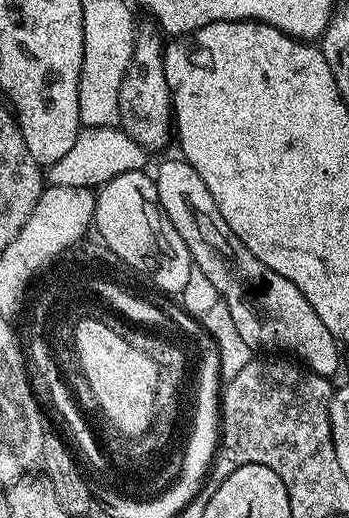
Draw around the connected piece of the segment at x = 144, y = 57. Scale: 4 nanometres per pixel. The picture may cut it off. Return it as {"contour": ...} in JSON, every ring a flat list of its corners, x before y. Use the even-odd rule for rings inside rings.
{"contour":[[152,22,140,24,136,33,136,45,132,61,120,87,119,127,134,143,145,150,164,148,174,136,174,117,172,115,172,91,164,73,164,45,161,33]]}

